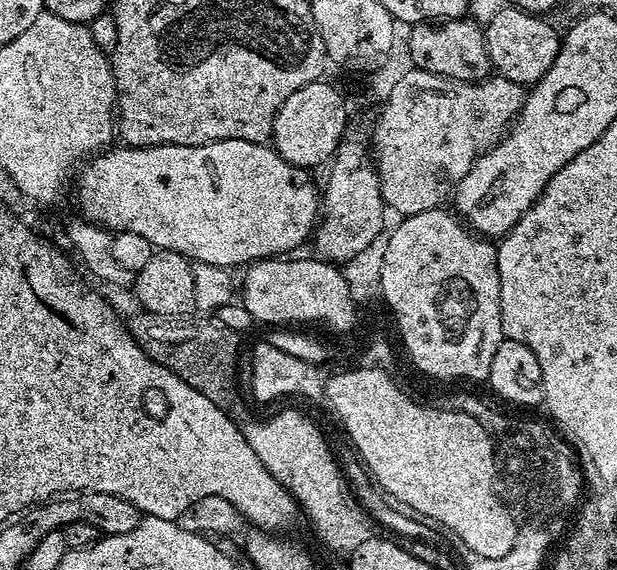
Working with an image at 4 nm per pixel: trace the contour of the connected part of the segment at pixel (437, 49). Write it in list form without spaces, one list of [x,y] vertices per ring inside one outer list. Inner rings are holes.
[[[471,17],[445,19],[421,23],[410,28],[407,51],[416,68],[429,73],[443,75],[446,79],[479,83],[492,74],[491,58],[487,52],[487,37],[482,26],[479,27]]]

